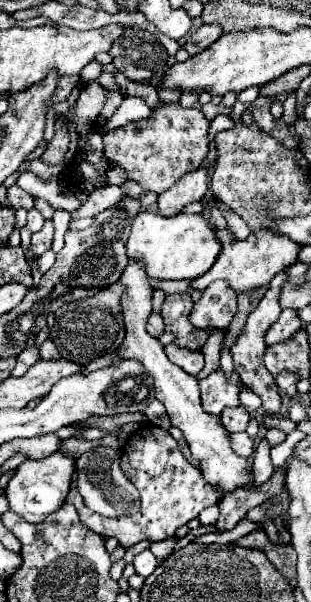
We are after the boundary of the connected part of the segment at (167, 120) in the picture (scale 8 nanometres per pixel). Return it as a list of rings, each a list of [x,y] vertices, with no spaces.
[[[178,103],[162,105],[160,109],[154,109],[154,113],[148,119],[134,121],[134,123],[128,123],[124,127],[110,131],[104,137],[104,155],[112,159],[116,165],[124,167],[128,171],[128,179],[140,183],[146,191],[164,193],[186,173],[192,173],[194,169],[198,169],[200,163],[204,161],[208,153],[208,127],[210,123],[200,109],[184,109]]]

